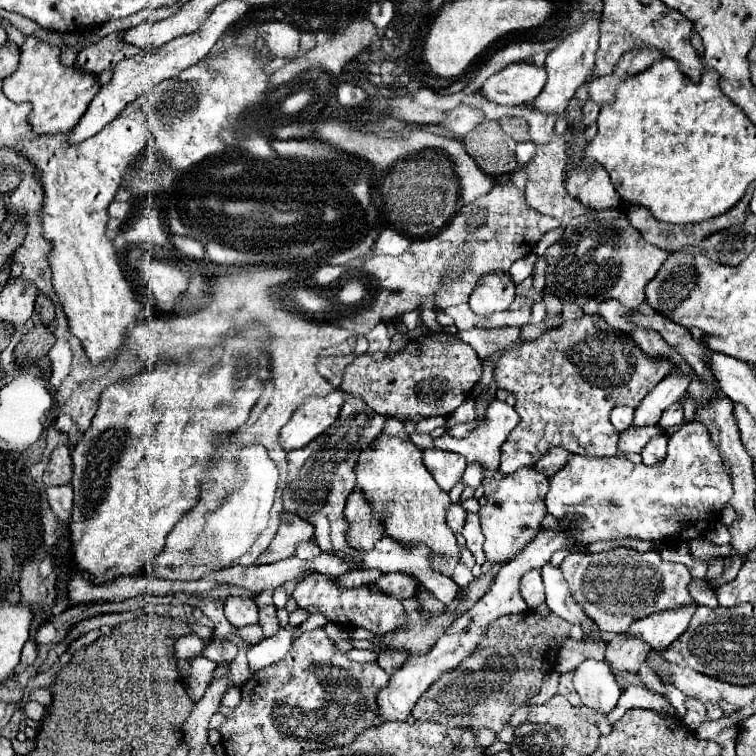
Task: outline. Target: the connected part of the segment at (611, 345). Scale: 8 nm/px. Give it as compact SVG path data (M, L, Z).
M584 314L582 318L576 318L576 320L572 320L572 322L564 322L562 326L558 326L558 328L542 334L542 336L540 336L538 340L534 340L534 342L518 342L512 350L508 350L506 354L500 356L500 360L498 360L498 364L496 364L496 374L494 374L494 378L496 378L496 382L498 382L498 388L506 388L506 390L510 390L510 392L516 396L516 406L514 406L514 408L516 408L516 412L518 412L518 416L520 416L518 426L510 432L508 440L502 444L500 472L502 472L502 474L510 474L510 472L514 472L514 470L518 470L518 468L522 468L522 466L534 464L534 462L538 462L538 456L544 456L546 452L550 452L550 448L556 448L556 446L564 446L564 448L572 450L574 454L582 454L582 456L600 456L600 458L602 458L602 456L614 456L614 454L618 454L618 432L614 432L614 426L612 426L612 422L610 422L610 410L612 410L614 406L620 406L620 404L630 406L630 408L636 408L636 406L644 400L644 396L646 396L670 370L672 370L672 364L670 364L670 362L650 360L646 354L640 352L640 348L634 344L634 340L630 340L630 336L626 336L624 332L618 332L618 330L610 328L610 326L604 322L604 318L600 318L600 316L588 316L588 314Z

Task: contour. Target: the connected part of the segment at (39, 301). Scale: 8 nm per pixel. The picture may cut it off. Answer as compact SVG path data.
M38 296L38 298L36 298L34 312L38 314L38 318L40 318L40 322L42 322L44 326L50 326L50 324L52 324L52 320L54 320L54 304L52 304L52 300L48 300L46 296Z

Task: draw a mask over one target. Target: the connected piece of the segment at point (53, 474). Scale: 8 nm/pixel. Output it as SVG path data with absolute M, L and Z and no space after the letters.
M58 446L52 452L52 458L48 462L48 468L44 472L44 484L46 486L60 486L70 484L72 480L72 458L68 446Z

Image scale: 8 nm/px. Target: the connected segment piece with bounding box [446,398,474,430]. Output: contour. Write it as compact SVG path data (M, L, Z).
M468 398L460 408L456 408L448 418L446 418L446 430L450 430L452 426L456 424L462 424L462 422L470 422L474 420L474 400Z

